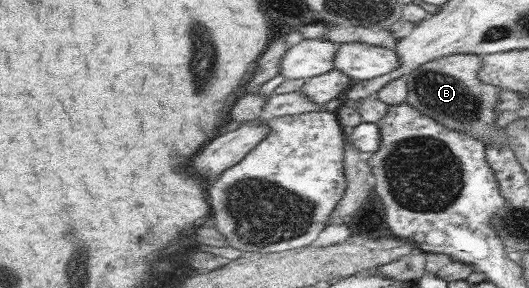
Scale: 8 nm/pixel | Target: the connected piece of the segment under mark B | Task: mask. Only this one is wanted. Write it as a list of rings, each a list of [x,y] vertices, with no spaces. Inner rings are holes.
[[[453,54],[421,64],[404,76],[407,80],[405,102],[445,127],[481,140],[485,148],[509,148],[505,127],[496,125],[496,102],[501,90],[480,79],[482,62],[480,55]]]

